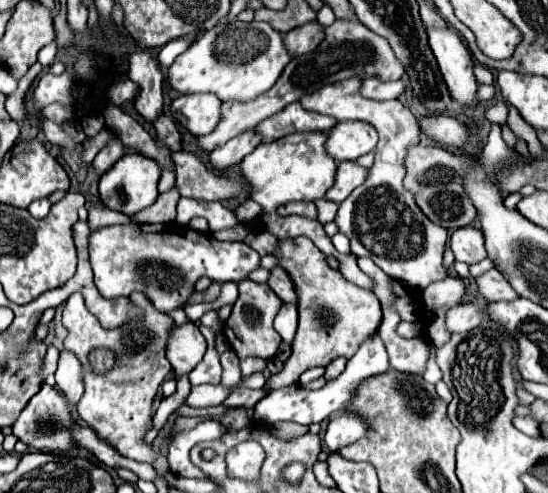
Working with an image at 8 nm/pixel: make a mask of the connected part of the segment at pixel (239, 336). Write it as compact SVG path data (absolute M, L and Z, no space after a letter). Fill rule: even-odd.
M251 280L239 282L239 298L233 304L231 316L223 324L223 336L241 360L249 358L249 356L263 358L263 360L275 358L279 344L281 344L281 336L275 332L273 320L275 320L279 308L281 308L281 300L267 284L257 284Z

